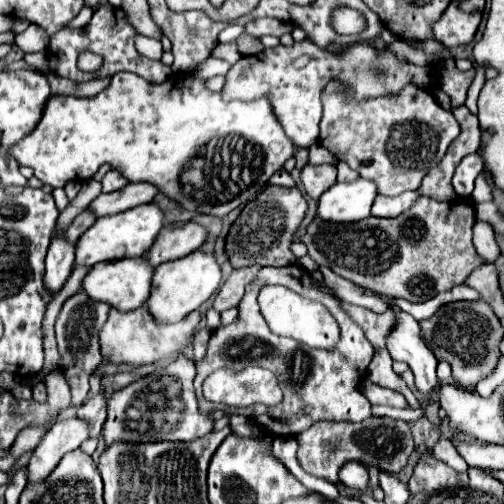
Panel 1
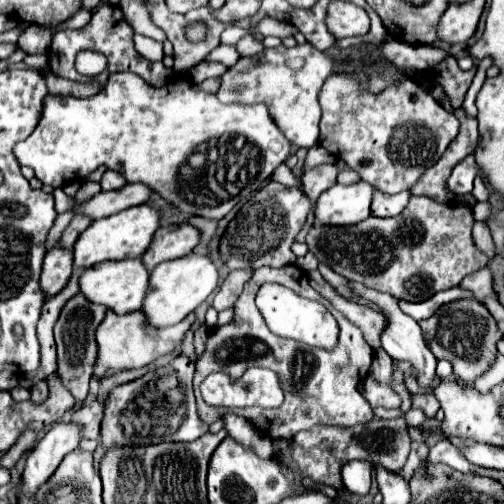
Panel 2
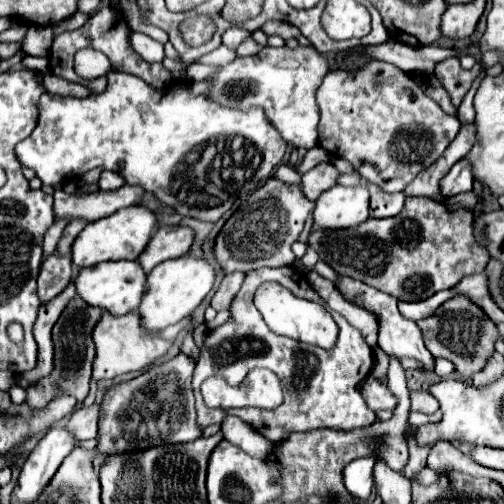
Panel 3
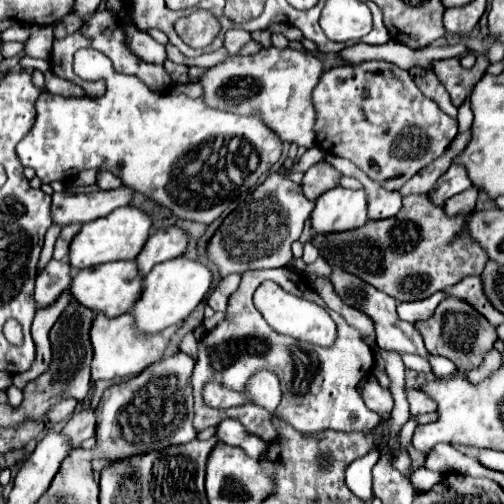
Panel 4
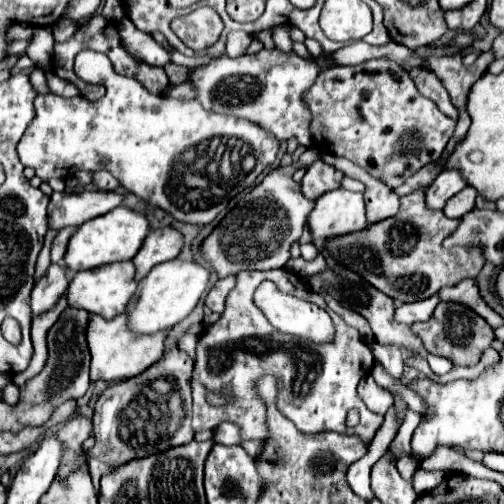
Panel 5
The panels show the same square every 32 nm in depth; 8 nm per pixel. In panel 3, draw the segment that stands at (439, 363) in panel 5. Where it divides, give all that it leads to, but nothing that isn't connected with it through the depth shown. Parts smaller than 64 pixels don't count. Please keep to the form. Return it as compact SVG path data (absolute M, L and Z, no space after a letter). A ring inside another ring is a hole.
M434 358L434 374L440 378L452 378L454 376L454 364L444 358Z

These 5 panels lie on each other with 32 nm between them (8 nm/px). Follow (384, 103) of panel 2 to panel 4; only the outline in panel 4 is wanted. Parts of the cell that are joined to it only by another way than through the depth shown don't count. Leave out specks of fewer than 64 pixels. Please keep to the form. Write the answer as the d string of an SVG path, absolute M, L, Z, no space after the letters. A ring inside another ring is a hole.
M384 60L326 70L312 90L312 102L316 108L316 146L334 156L348 158L386 190L398 190L422 166L440 158L458 130L456 120L444 114L436 102L426 98L406 70Z

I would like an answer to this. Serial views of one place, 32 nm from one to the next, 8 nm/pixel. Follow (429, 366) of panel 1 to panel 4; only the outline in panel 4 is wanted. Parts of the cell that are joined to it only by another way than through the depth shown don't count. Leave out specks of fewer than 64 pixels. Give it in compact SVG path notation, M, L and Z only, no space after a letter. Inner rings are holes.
M332 268L332 274L328 276L328 280L332 282L334 286L334 292L344 300L344 304L364 312L372 324L374 324L374 330L376 330L376 344L384 350L396 350L400 354L418 354L422 358L428 358L428 350L424 348L424 342L422 342L422 336L418 334L418 330L414 328L414 324L410 322L402 322L398 316L396 316L396 300L376 288L372 288L370 284L364 284L364 280L360 280L358 276L352 276L340 268Z

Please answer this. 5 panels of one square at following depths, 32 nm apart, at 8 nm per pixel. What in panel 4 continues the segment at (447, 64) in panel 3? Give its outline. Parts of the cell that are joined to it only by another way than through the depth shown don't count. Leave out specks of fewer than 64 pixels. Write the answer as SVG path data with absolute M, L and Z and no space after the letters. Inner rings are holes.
M480 54L476 58L476 64L472 68L462 68L460 58L446 58L446 60L434 60L432 62L432 72L438 76L438 80L444 84L448 90L452 104L456 108L462 106L466 96L470 94L472 86L482 78L482 74L488 68L488 56Z

